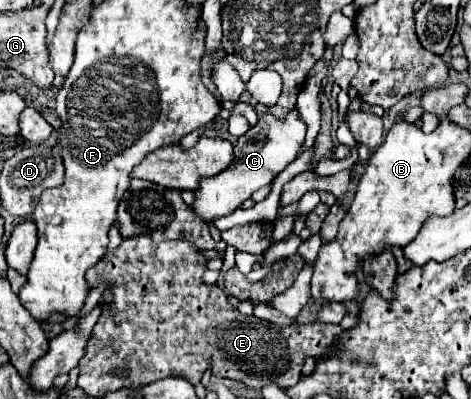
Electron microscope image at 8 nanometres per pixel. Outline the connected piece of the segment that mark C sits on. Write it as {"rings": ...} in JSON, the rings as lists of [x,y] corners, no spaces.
{"rings":[[[296,109],[290,111],[284,121],[278,121],[272,115],[270,117],[264,115],[262,121],[256,123],[256,127],[248,129],[242,137],[238,137],[234,145],[234,165],[230,165],[230,169],[224,169],[214,177],[202,179],[202,185],[194,191],[196,199],[190,205],[190,209],[202,221],[214,221],[218,217],[230,215],[246,199],[250,199],[250,195],[256,189],[270,185],[272,179],[296,159],[298,149],[304,143],[304,135],[306,135],[306,125],[300,121]]]}

